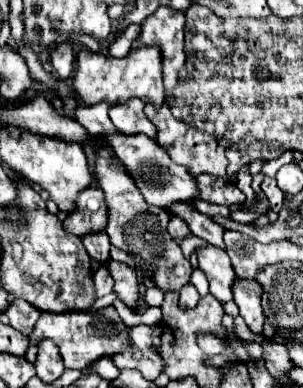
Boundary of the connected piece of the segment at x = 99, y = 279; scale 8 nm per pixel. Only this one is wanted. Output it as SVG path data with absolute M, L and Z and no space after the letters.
M108 264L100 266L96 272L94 272L94 284L96 284L96 292L98 296L106 296L114 290L114 282L112 282L112 276L108 272Z

